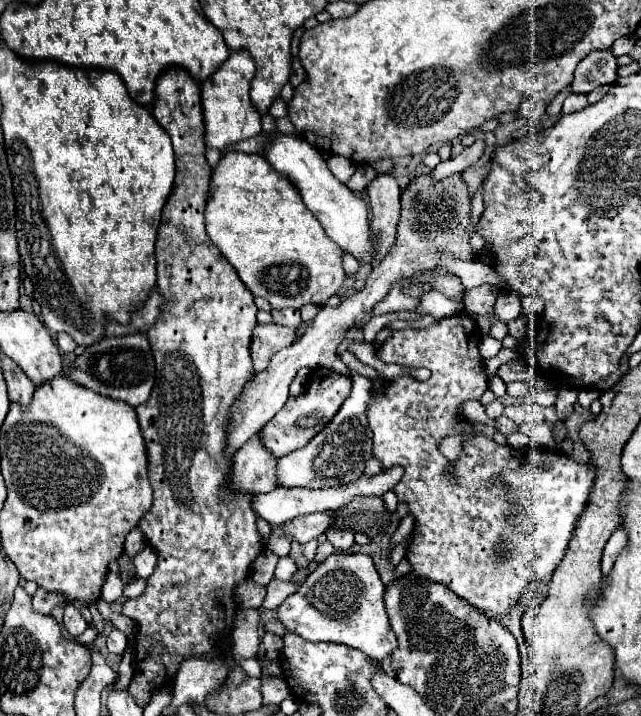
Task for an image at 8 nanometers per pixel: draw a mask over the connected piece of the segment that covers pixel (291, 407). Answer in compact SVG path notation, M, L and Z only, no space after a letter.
M326 368L326 374L316 372L310 382L310 390L306 390L298 398L290 398L284 404L284 408L264 426L264 430L260 432L262 444L266 446L268 452L272 452L278 458L304 448L312 440L312 436L316 436L332 420L332 416L336 416L340 404L348 398L350 390L352 390L350 376L342 376L338 372L332 372L330 368Z

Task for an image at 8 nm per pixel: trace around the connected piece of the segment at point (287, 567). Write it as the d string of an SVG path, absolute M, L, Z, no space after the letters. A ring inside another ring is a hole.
M284 556L284 558L278 558L278 564L276 564L276 580L282 580L282 582L290 582L292 574L296 572L296 564L290 556Z

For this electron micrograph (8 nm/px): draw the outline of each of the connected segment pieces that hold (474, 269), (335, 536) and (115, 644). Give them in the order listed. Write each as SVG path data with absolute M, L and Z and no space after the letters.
M452 258L452 260L442 260L440 266L450 268L464 282L466 288L476 288L476 286L480 286L484 282L488 282L488 284L494 285L498 289L504 287L504 281L498 276L497 272L490 268L488 264L480 262L480 260L460 262L460 260Z
M332 528L326 532L328 542L332 542L332 546L340 552L346 552L352 544L354 544L354 534L352 532L344 532L342 528Z
M114 628L114 630L108 634L106 644L108 644L108 650L110 650L112 654L122 654L122 652L126 650L126 646L128 646L128 640L126 640L124 632L120 632L120 630Z

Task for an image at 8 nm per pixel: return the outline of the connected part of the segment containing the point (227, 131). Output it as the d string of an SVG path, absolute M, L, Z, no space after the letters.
M232 52L216 76L202 84L202 108L206 122L206 146L218 152L228 152L234 144L262 132L262 118L250 102L250 82L256 72L256 62L248 52Z

